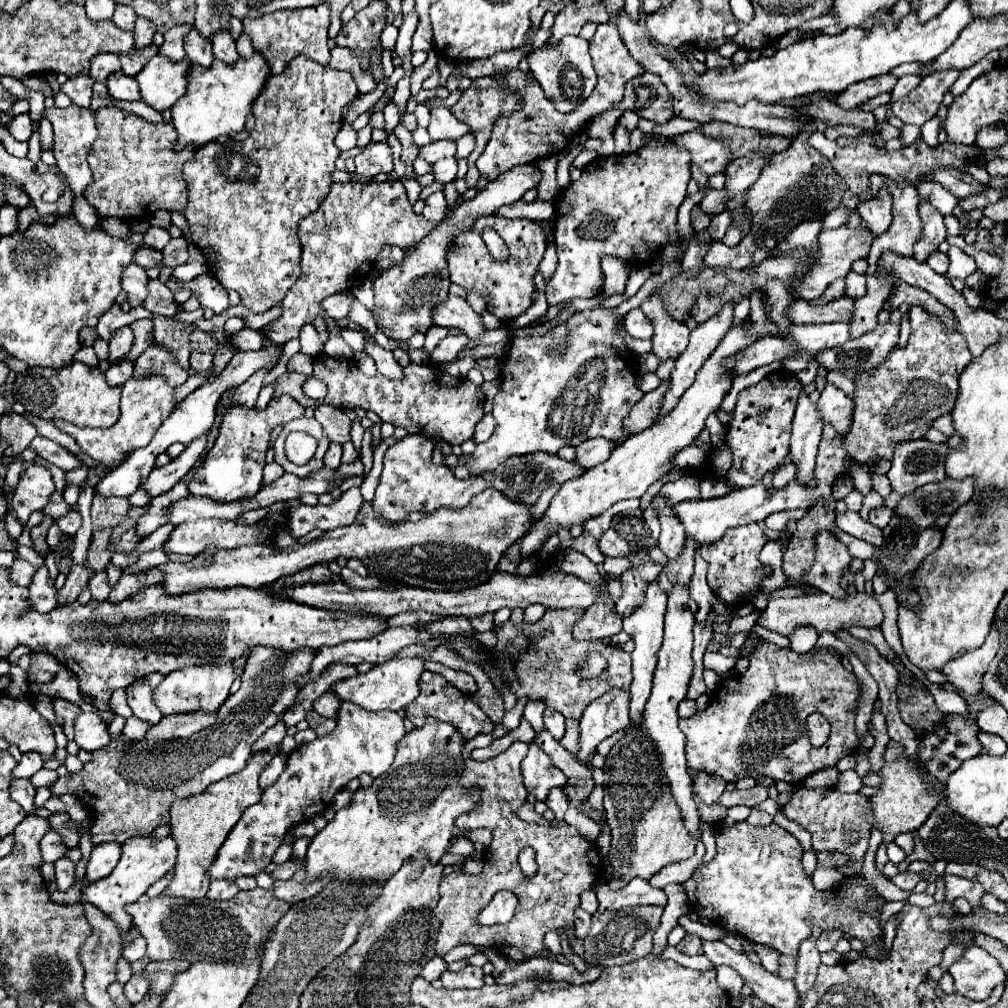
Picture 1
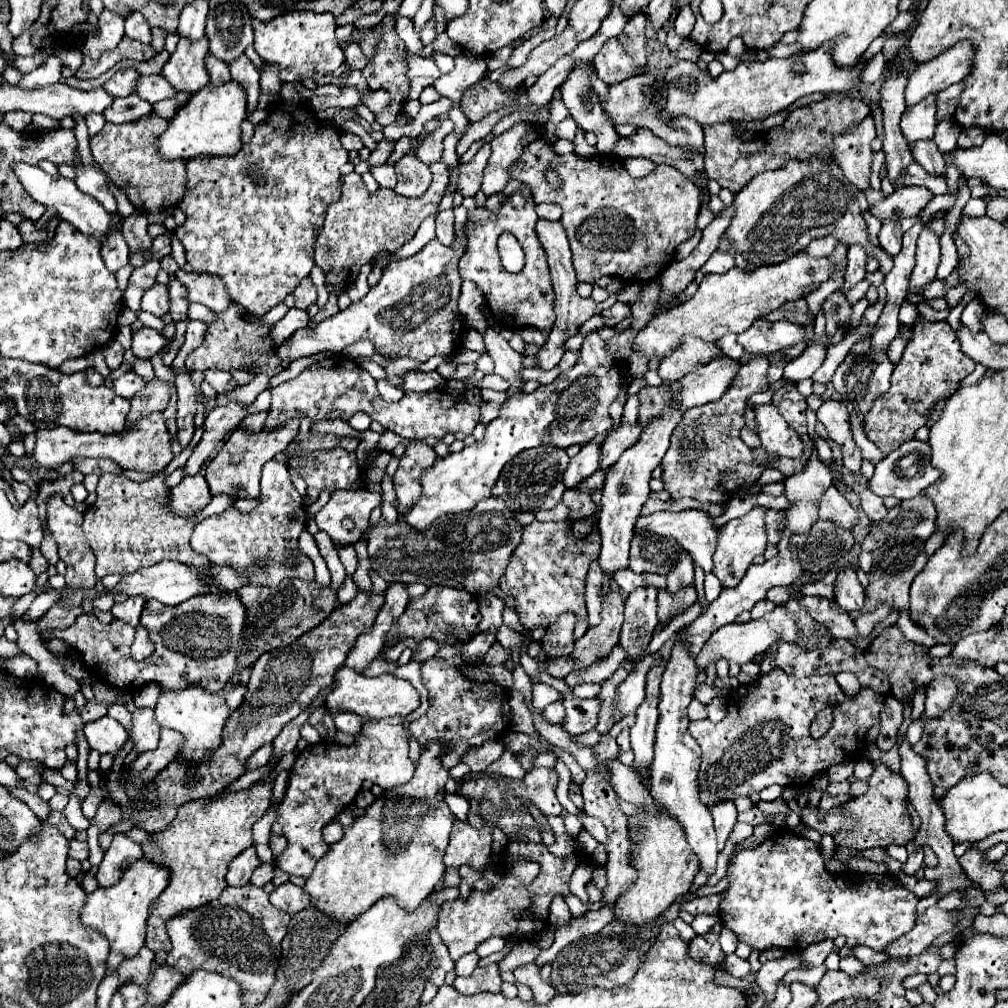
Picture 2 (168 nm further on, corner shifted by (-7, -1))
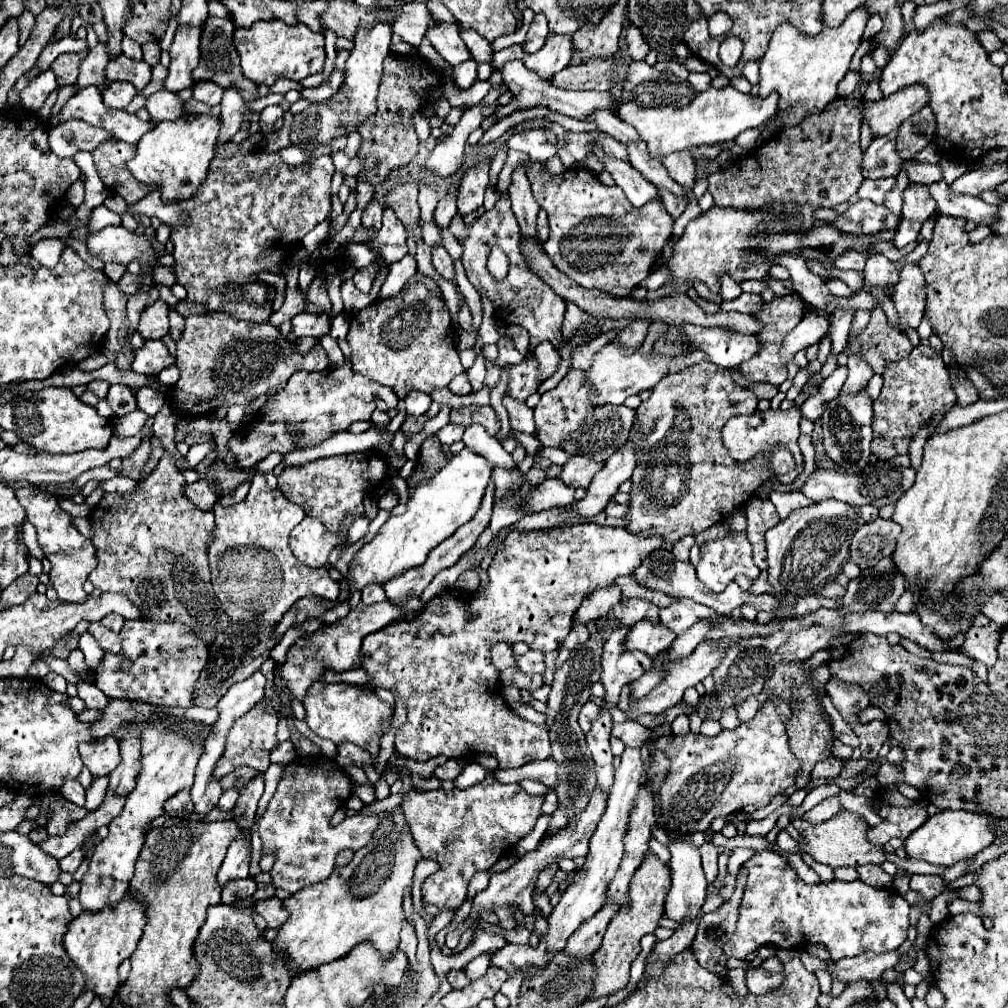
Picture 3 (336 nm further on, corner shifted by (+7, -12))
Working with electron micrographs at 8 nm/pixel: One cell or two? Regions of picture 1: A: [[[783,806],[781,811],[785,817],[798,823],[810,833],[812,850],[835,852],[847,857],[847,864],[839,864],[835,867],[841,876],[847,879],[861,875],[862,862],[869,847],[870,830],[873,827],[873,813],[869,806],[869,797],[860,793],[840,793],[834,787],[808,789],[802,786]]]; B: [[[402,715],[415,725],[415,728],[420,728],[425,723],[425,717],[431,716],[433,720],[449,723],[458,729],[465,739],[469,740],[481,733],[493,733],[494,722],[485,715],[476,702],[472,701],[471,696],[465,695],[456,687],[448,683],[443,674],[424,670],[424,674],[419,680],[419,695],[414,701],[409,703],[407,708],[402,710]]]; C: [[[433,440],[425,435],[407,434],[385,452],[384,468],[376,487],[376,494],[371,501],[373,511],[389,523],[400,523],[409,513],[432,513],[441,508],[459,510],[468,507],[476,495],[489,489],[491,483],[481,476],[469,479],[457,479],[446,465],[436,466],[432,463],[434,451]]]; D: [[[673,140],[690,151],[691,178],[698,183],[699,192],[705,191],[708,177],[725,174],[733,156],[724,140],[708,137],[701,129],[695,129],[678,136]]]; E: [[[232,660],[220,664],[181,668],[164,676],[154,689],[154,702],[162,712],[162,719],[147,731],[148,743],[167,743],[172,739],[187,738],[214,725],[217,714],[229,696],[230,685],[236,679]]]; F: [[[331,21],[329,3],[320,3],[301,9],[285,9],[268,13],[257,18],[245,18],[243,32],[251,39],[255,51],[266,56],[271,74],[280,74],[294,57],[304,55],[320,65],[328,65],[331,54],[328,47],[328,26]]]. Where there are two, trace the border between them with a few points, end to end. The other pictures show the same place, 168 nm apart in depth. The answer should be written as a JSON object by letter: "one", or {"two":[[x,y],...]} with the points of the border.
{"A":"one","B":"one","C":"one","D":"one","E":{"two":[[217,713],[215,711],[210,712],[197,709],[190,712],[179,712],[163,716]]},"F":"one"}

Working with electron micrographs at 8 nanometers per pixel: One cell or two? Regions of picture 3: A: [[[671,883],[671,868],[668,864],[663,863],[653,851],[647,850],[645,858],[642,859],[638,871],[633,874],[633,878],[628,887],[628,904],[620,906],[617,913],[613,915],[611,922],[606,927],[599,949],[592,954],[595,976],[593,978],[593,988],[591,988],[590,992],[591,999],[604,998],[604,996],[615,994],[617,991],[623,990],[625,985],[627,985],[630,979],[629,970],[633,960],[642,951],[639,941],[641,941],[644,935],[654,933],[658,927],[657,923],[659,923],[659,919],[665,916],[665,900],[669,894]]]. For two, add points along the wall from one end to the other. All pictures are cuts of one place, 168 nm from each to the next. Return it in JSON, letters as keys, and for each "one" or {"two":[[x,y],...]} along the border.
{"A":"one"}

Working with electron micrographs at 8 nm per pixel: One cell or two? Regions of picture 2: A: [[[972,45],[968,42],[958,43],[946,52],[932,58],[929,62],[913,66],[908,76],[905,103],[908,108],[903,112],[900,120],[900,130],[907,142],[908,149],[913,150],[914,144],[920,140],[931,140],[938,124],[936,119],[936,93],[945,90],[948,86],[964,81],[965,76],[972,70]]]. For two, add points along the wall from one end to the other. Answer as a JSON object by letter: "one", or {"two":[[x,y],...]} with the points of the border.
{"A":{"two":[[935,95],[929,94],[908,107]]}}

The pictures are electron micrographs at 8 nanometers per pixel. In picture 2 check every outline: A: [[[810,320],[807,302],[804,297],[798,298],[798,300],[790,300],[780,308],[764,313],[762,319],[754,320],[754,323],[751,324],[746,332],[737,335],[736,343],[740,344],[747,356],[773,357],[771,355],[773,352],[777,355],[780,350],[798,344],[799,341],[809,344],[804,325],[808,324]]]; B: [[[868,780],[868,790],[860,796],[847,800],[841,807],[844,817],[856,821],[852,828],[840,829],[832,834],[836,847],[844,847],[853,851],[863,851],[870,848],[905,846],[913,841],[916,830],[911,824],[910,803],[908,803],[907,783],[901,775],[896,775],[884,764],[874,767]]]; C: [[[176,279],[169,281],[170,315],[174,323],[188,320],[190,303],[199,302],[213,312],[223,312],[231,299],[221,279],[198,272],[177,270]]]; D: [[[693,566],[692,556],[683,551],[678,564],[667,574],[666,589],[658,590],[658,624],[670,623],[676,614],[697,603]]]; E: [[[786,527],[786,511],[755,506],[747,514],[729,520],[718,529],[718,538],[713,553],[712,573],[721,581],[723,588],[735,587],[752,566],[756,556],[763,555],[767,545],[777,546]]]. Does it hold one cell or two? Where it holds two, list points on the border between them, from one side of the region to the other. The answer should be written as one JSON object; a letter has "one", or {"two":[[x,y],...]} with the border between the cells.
{"A":{"two":[[762,319],[769,321],[785,320],[799,323],[803,326]]},"B":"one","C":{"two":[[175,279],[178,279],[185,286],[189,303]]},"D":{"two":[[693,587],[685,586],[673,594],[665,590]]},"E":{"two":[[765,509],[763,520],[768,543]]}}

